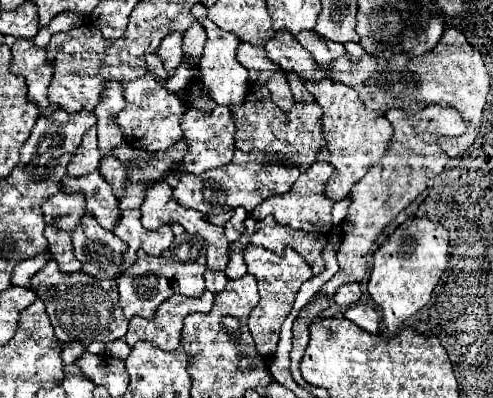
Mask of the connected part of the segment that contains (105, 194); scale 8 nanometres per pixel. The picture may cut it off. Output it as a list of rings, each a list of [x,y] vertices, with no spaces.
[[[96,170],[82,178],[64,176],[62,178],[62,190],[64,192],[84,192],[88,194],[88,210],[94,214],[98,224],[106,230],[114,230],[120,222],[120,200],[112,194],[110,184],[102,178],[102,174]]]

